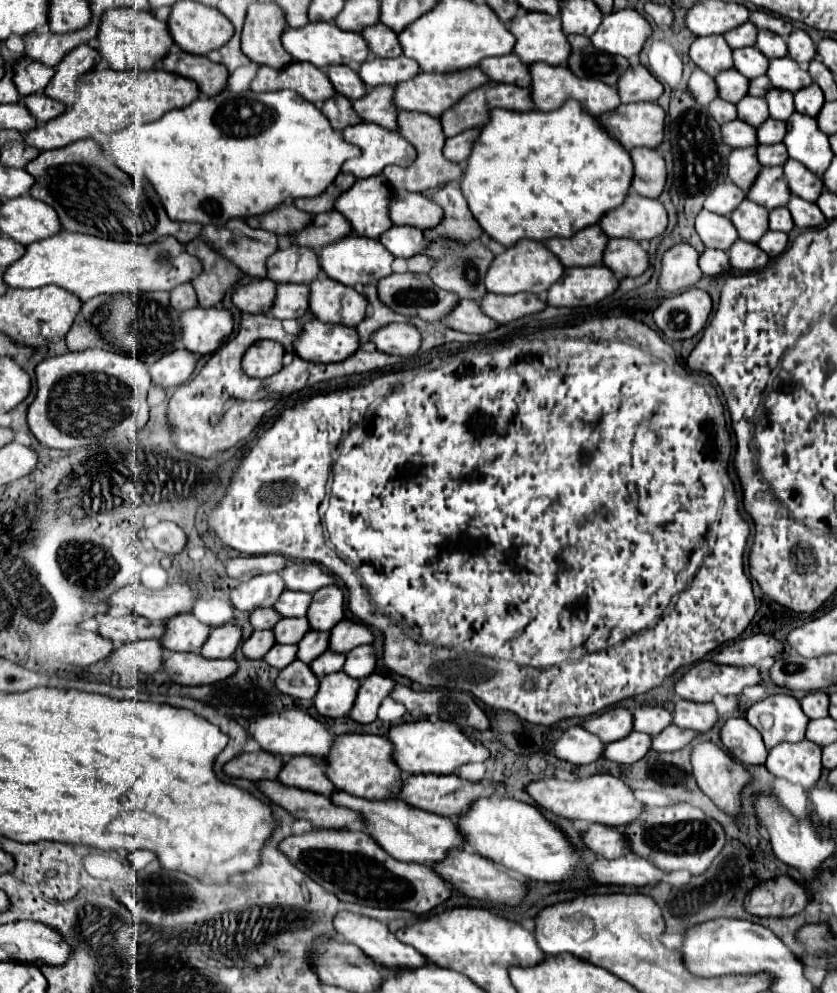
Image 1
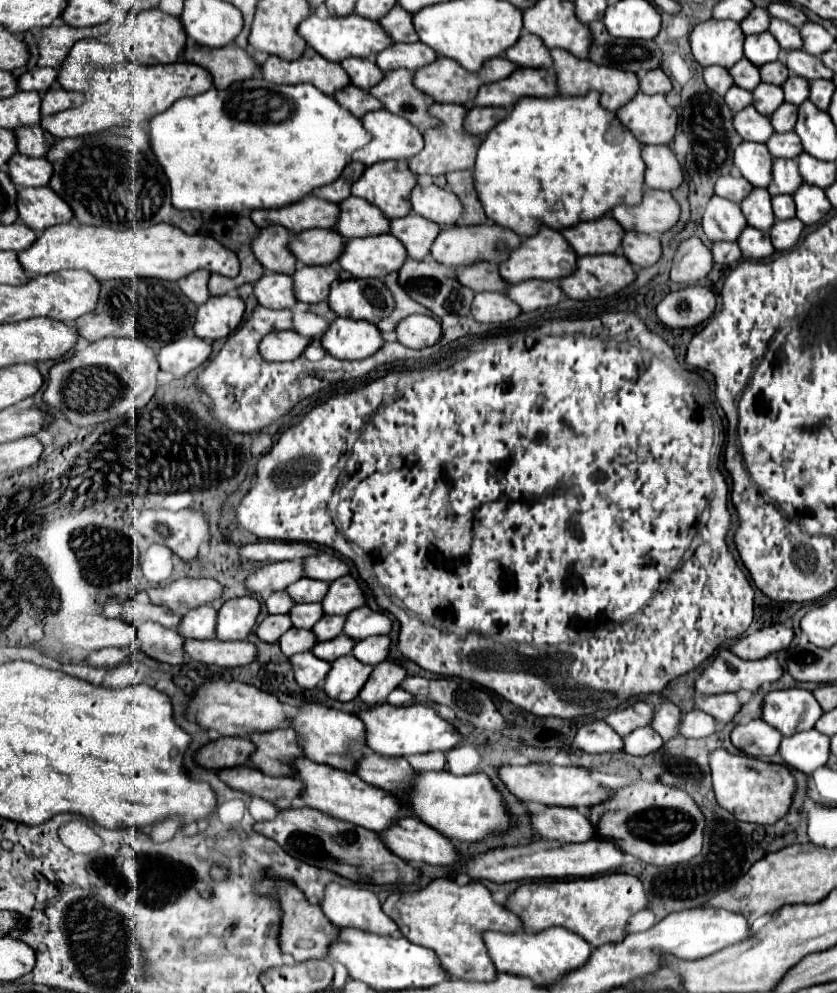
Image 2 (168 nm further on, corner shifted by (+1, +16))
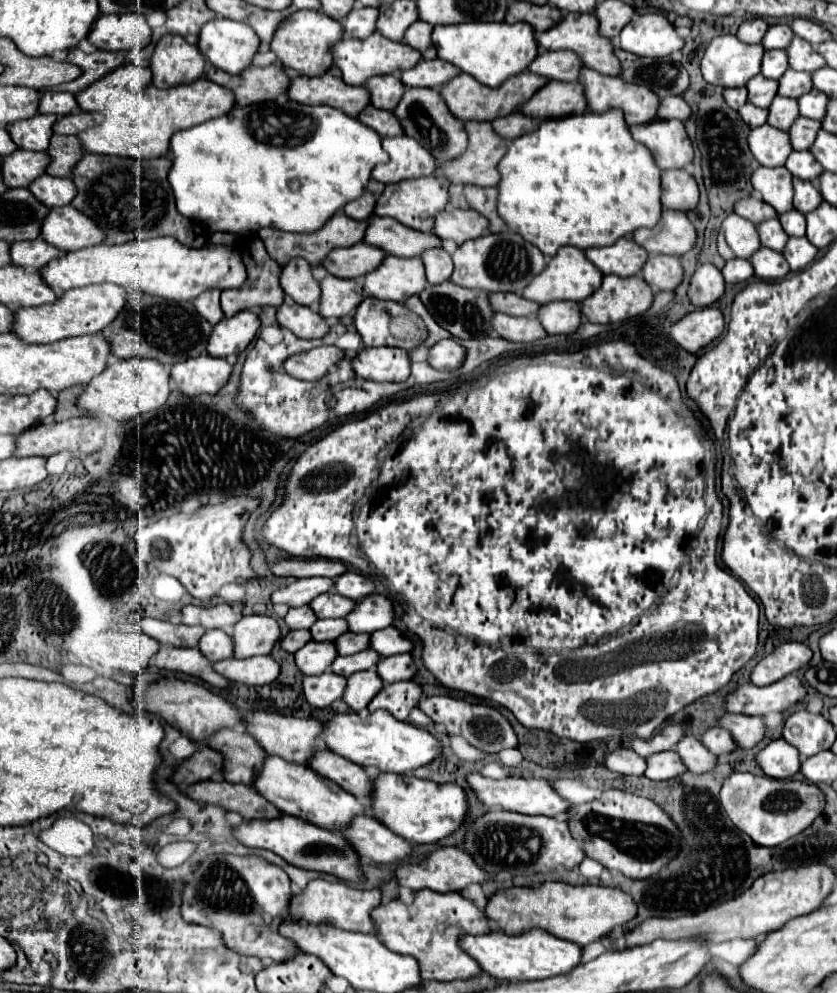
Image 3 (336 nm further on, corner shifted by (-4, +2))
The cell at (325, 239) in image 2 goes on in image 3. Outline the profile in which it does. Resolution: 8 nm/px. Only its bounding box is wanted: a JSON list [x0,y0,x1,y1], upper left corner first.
[322,242,388,278]

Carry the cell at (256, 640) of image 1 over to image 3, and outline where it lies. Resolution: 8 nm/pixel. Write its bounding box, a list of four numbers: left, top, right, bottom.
[280,630,312,652]

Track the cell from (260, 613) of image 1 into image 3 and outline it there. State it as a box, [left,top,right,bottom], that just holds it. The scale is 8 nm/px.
[284,606,318,630]

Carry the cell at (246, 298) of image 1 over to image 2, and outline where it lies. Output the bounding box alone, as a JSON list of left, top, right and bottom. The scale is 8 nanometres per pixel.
[253,272,293,308]

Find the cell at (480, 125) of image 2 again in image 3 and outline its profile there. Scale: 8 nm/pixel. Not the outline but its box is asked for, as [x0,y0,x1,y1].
[492,112,540,140]

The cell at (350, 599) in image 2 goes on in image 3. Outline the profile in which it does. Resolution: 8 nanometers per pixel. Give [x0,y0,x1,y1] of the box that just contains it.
[346,594,394,632]

